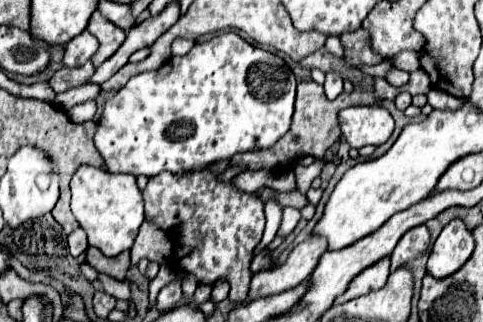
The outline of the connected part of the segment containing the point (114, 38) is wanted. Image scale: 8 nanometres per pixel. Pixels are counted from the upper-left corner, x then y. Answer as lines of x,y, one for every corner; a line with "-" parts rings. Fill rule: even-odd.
92,16
90,24
88,24
88,32
94,34
98,38
98,42
100,42
100,48
92,56
94,66
100,66
104,60
108,60
120,48
120,44
126,38
126,32
122,28
114,26
104,16

